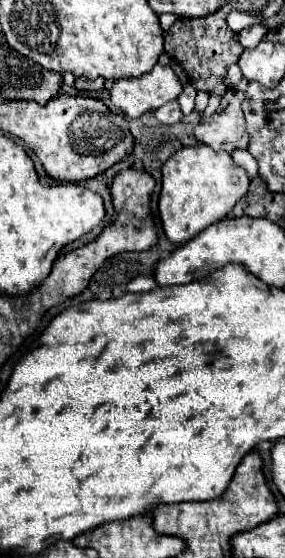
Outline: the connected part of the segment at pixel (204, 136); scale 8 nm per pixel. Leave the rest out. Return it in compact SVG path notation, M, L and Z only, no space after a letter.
M227 90L225 96L227 98L223 98L215 114L209 120L199 122L193 128L193 134L201 144L211 146L215 152L231 154L233 150L245 150L249 146L245 116L241 110L245 94L239 90Z

